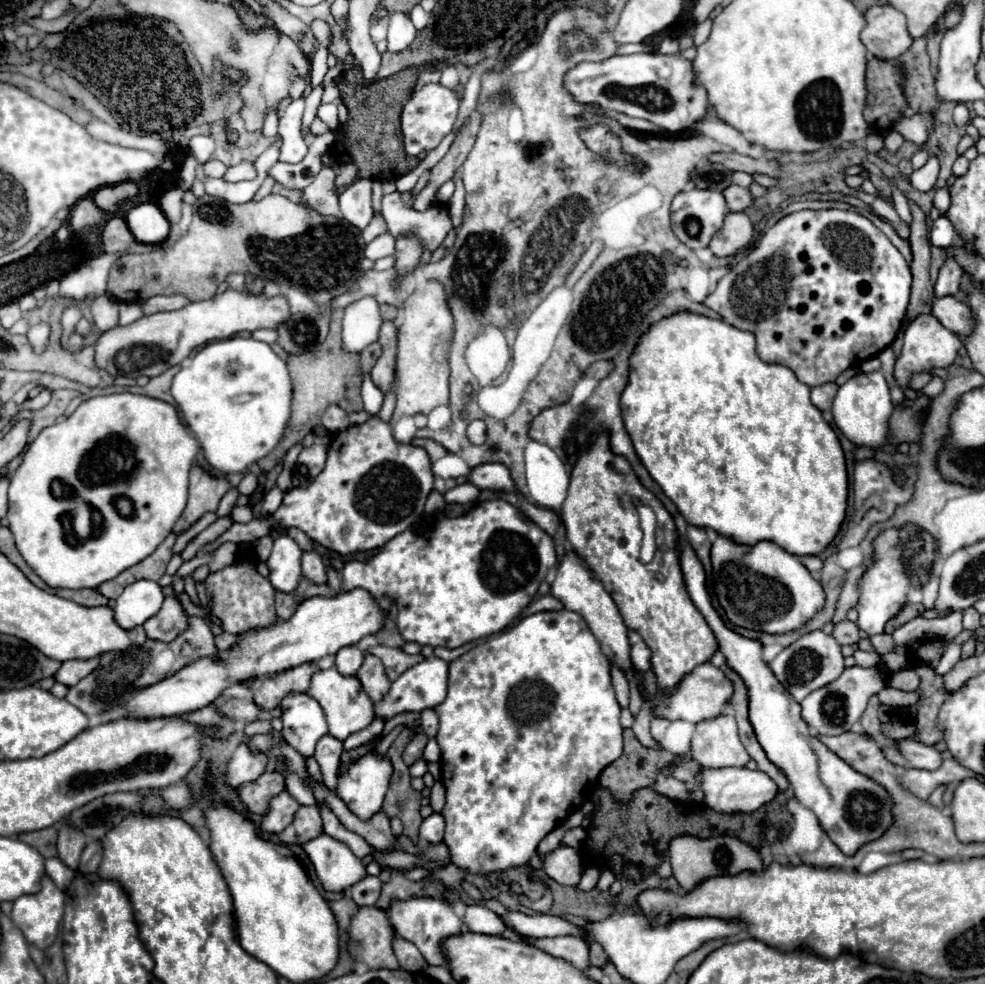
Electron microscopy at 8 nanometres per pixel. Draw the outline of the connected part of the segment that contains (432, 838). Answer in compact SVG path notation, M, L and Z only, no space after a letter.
M440 814L428 816L420 826L420 838L426 844L440 844L444 836L444 818Z

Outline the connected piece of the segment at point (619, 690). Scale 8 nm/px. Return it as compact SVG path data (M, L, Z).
M612 666L612 684L616 690L616 700L622 708L628 708L628 700L630 700L630 688L628 688L628 680L624 676L624 672L616 666Z

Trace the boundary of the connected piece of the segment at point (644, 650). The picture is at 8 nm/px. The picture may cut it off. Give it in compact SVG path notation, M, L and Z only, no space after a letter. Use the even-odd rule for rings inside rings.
M634 630L628 632L628 638L630 638L630 646L632 646L630 658L632 658L634 668L642 670L642 672L648 672L650 666L652 666L652 650L644 644L640 634L636 634Z

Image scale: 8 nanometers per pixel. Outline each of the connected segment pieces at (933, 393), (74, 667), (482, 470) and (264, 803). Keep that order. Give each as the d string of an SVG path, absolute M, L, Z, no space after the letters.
M934 376L924 388L924 394L926 396L930 396L930 398L936 398L936 396L940 396L940 392L944 390L944 380L942 378L938 378L938 376Z
M98 658L62 662L62 666L58 668L54 680L64 684L64 686L76 686L84 676L88 676L96 668L96 664L98 664Z
M482 464L470 470L468 480L474 482L480 490L502 490L512 492L516 490L516 484L512 484L512 474L504 464Z
M264 772L258 780L242 784L236 792L240 802L250 814L266 814L270 796L284 790L284 774L282 772Z

